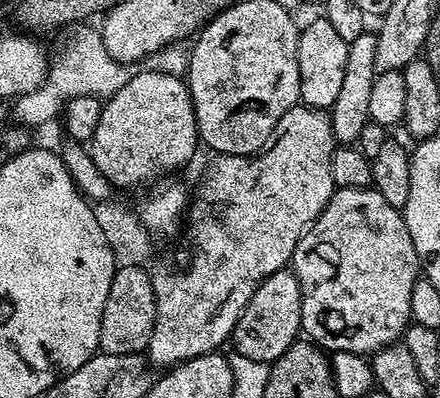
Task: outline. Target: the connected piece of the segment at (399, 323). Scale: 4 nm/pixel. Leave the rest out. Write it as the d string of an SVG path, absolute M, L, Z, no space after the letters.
M373 186L361 187L360 189L348 189L347 187L337 188L334 196L328 201L328 205L320 213L320 217L304 233L304 237L296 245L294 258L292 260L292 270L300 281L302 290L302 331L305 338L311 343L318 344L327 352L351 351L357 355L369 356L382 347L387 347L389 343L397 343L405 336L407 327L412 320L410 310L412 309L412 289L420 277L420 264L418 254L412 245L412 237L408 233L405 214L399 208L388 205L384 197L374 190Z

